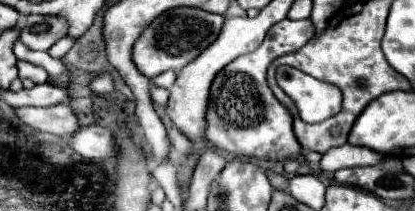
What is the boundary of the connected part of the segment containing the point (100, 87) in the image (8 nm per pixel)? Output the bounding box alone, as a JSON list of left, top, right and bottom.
[89,73,114,94]

